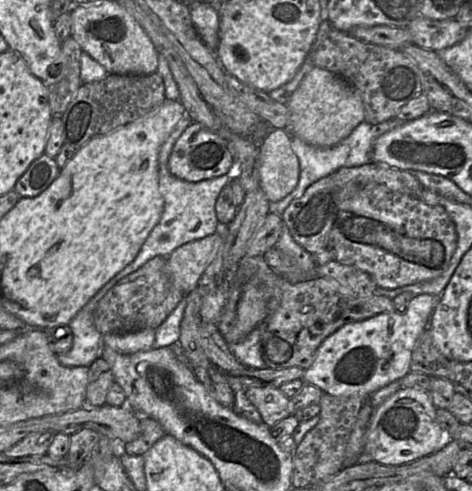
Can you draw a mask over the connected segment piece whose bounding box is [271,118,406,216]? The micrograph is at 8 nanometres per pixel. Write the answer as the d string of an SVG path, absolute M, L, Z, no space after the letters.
M392 118L380 124L370 124L364 120L351 132L348 137L331 147L313 146L303 141L299 137L291 135L291 148L299 160L299 181L295 189L291 193L289 193L286 197L284 197L277 203L273 204L273 206L271 204L271 212L282 216L283 212L290 205L290 203L294 199L302 196L305 190L311 184L323 177L328 176L339 168L358 167L371 163L373 144L375 140L382 134L388 132L395 127L400 126L404 122L406 121L402 121L398 118Z

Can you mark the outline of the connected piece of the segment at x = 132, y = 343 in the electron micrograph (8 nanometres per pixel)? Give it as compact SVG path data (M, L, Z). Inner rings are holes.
M144 329L103 335L102 347L108 347L121 354L131 355L152 349L154 341L155 330Z

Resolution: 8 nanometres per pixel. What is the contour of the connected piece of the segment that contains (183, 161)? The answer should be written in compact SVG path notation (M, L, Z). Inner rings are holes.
M193 122L175 142L168 167L171 174L179 179L198 182L228 173L233 162L233 156L225 140L202 124Z

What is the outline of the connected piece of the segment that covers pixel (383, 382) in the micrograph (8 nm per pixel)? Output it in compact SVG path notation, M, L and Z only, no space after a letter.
M420 294L411 299L403 313L381 313L345 324L322 342L302 380L332 396L371 396L388 384L401 380L410 372L412 352L429 325L437 302L437 296Z

